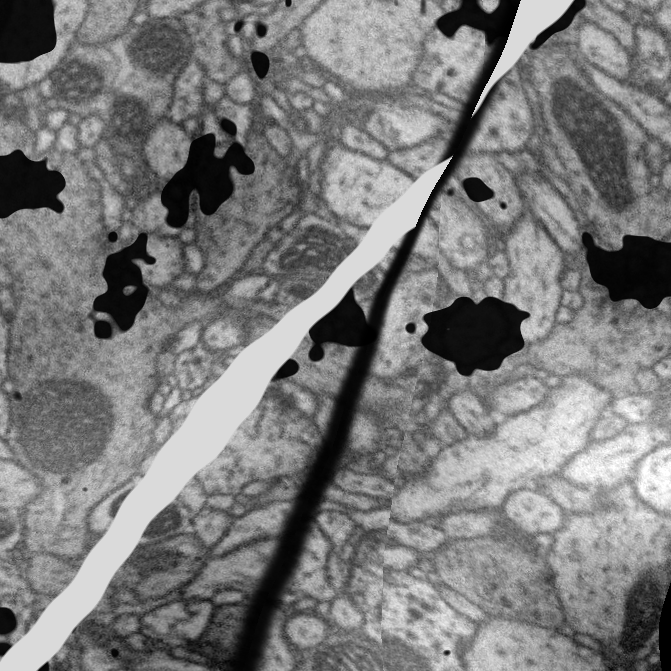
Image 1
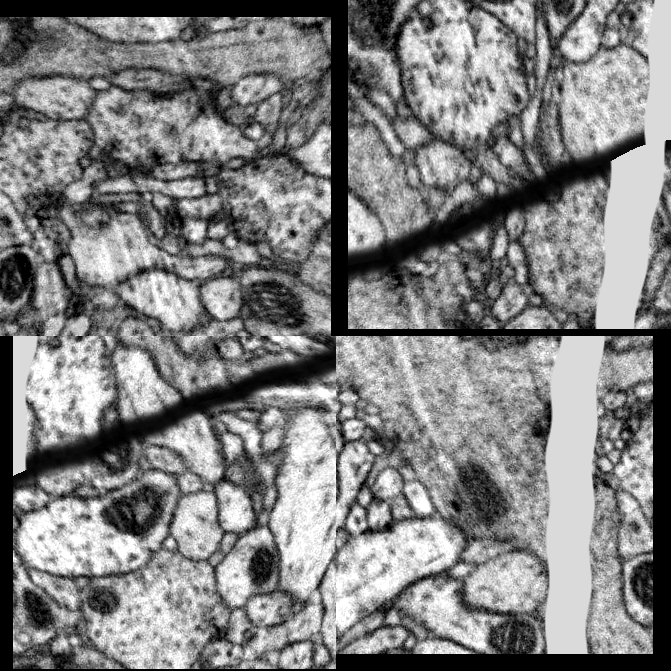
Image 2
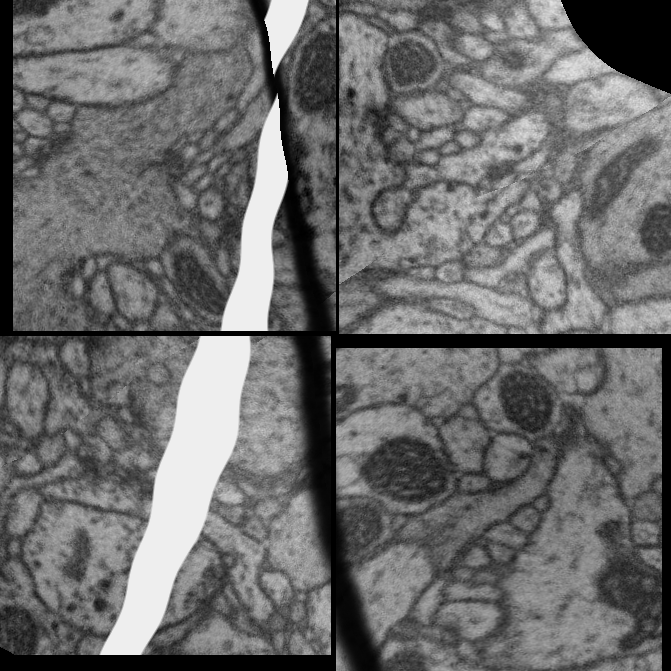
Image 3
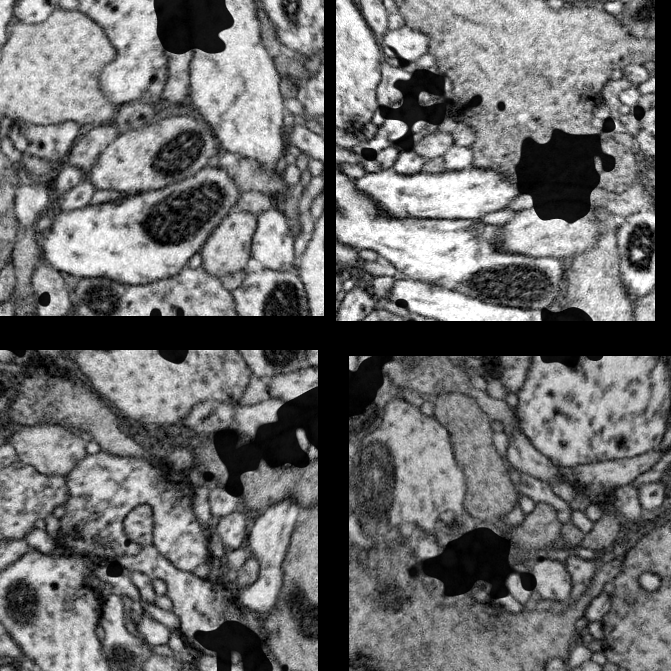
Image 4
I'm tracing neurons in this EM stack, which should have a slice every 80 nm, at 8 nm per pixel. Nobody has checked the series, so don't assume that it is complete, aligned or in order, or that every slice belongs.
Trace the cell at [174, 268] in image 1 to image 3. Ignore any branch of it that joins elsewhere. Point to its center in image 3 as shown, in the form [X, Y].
[135, 294]

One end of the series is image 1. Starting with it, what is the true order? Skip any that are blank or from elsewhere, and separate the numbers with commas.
1, 2, 4, 3

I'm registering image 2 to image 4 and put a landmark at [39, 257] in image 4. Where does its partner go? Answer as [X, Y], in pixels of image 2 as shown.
[34, 566]

